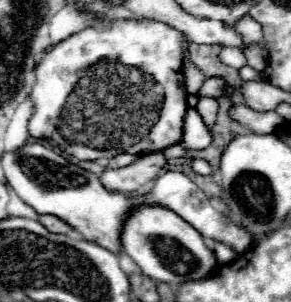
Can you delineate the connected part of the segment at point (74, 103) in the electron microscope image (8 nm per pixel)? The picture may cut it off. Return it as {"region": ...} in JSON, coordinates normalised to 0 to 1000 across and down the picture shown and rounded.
{"region":[[[399,63],[357,89],[296,89],[206,136],[124,222],[124,275],[103,308],[124,368],[103,387],[96,440],[275,533],[385,526],[405,507],[502,513],[619,474],[646,361],[625,281],[625,129],[632,116],[570,76]]]}

